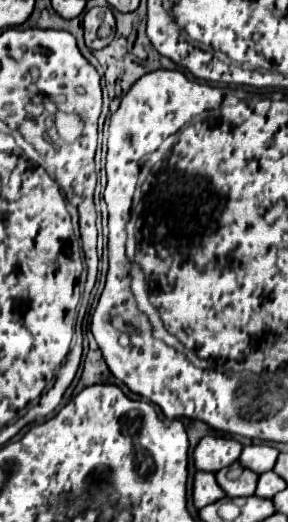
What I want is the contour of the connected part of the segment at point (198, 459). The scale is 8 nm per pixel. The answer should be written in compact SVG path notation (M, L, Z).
M204 436L194 448L194 466L204 472L218 472L224 466L230 466L238 460L242 452L242 444L236 440Z

